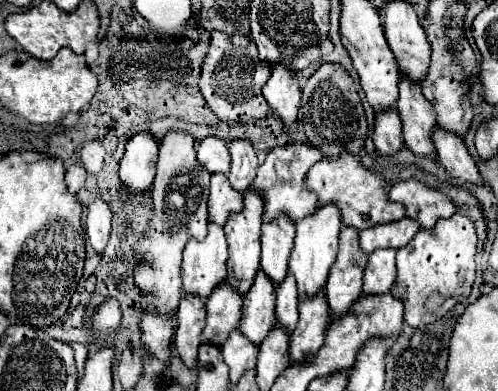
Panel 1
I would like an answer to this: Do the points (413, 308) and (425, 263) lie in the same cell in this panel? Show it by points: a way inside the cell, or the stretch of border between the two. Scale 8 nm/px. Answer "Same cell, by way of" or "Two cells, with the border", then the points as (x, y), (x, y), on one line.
Same cell, by way of (419, 287)

